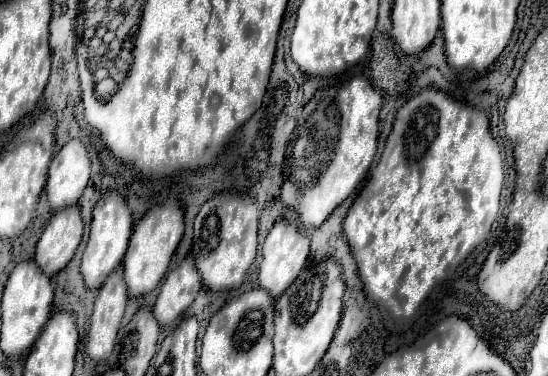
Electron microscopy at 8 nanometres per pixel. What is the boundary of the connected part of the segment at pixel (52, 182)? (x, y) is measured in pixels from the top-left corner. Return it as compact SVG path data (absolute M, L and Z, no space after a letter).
M80 139L68 141L52 159L46 179L48 209L58 213L68 205L76 205L90 181L90 159Z

